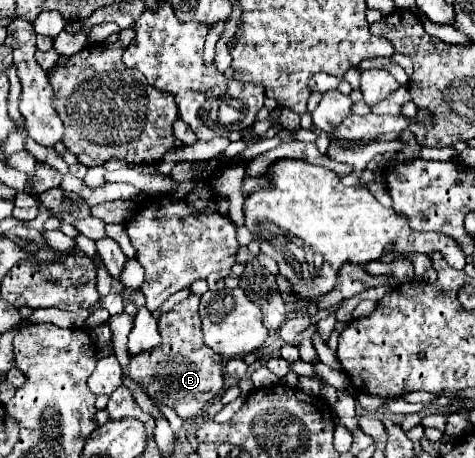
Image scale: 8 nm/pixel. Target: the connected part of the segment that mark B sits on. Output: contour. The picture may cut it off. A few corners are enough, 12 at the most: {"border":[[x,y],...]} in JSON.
{"border":[[199,296],[159,320],[161,344],[129,356],[151,402],[195,418],[225,392],[203,344]]}

